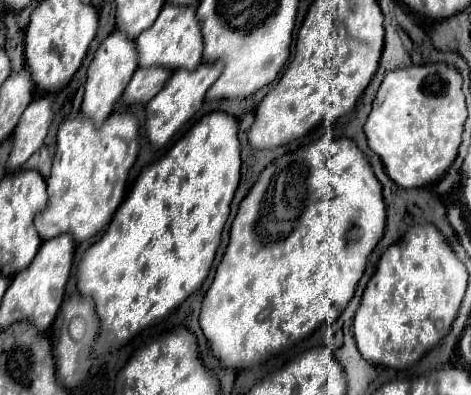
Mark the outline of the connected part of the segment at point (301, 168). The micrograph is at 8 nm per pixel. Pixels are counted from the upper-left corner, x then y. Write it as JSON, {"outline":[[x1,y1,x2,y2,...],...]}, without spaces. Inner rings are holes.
{"outline":[[327,133,318,140,297,149,297,151,291,151,291,153,271,161,261,171,259,179,255,181,255,185,251,187,251,191,247,193,247,197,239,205,237,217,231,225,229,247,223,255,223,261,219,263,219,267,215,271,215,279,213,279,209,291,205,293,205,299,203,299,199,325,201,325,203,335,207,337,207,341,211,345,213,355,227,367,249,369,249,367,261,363,261,359,267,357,269,353,275,353,275,351,282,350,283,347,289,347,289,345,303,340,313,332,313,329,321,321,337,319,343,313,343,309,347,307,347,303,351,301,355,287,357,287,357,281,361,279,361,275,365,271,367,257,371,255,371,251,375,249,375,245,383,237,383,229,385,229,385,201,381,195,381,183,373,175,373,169,369,167,367,157,357,149,357,145,351,139,337,139]]}

